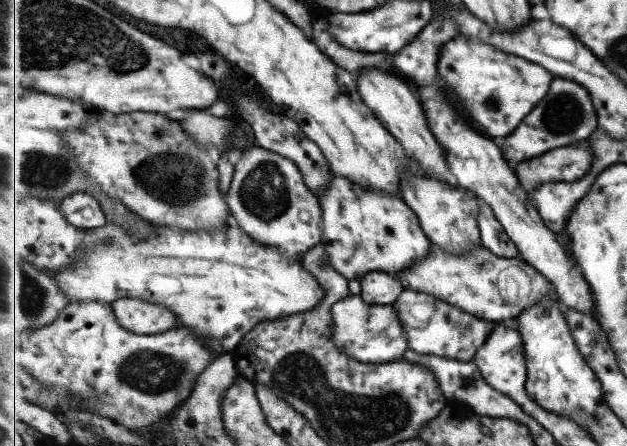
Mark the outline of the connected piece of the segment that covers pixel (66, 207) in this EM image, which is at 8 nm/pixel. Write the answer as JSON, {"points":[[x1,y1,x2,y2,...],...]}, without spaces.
{"points":[[75,192,60,201,60,209,70,223,82,229,104,227,108,223,100,201,90,193]]}

